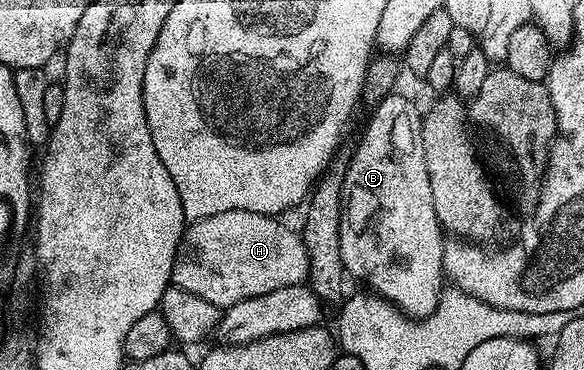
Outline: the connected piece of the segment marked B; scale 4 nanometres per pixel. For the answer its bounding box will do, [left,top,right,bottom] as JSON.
[340,93,446,320]

